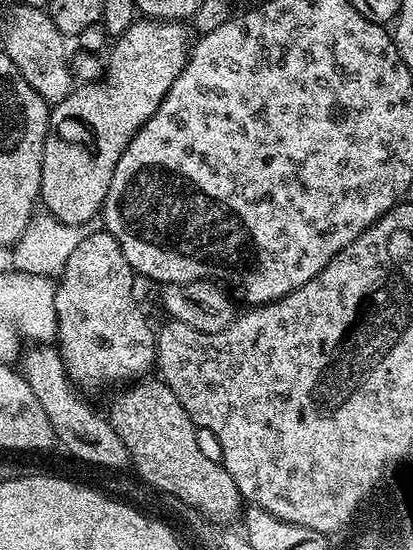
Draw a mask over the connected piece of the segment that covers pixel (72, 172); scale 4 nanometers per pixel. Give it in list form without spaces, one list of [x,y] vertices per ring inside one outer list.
[[[139,18],[123,35],[113,40],[108,51],[110,60],[105,60],[101,78],[75,86],[70,95],[64,97],[64,101],[53,104],[50,130],[44,141],[40,203],[60,222],[80,225],[101,212],[108,185],[112,185],[112,173],[116,173],[116,161],[120,161],[134,134],[149,121],[156,109],[160,109],[168,89],[172,89],[172,83],[176,77],[180,77],[184,65],[190,60],[190,35],[191,28],[185,22]]]

